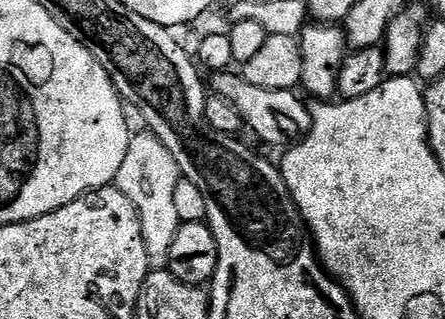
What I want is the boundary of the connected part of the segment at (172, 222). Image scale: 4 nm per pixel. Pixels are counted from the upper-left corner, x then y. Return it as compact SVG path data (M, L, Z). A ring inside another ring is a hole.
M144 134L141 136L132 136L129 142L129 150L125 150L125 162L121 162L121 170L117 170L115 179L113 181L114 187L121 190L121 194L125 194L125 198L129 198L129 202L133 202L133 206L137 210L137 214L141 218L141 236L145 238L145 252L149 258L152 269L163 270L167 268L167 263L169 262L169 249L173 246L173 238L177 234L177 230L180 226L180 220L177 218L177 209L175 203L173 203L173 194L177 192L177 182L181 178L181 173L177 162L173 158L173 154L169 154L169 150L165 150L165 146L155 137L150 134Z

